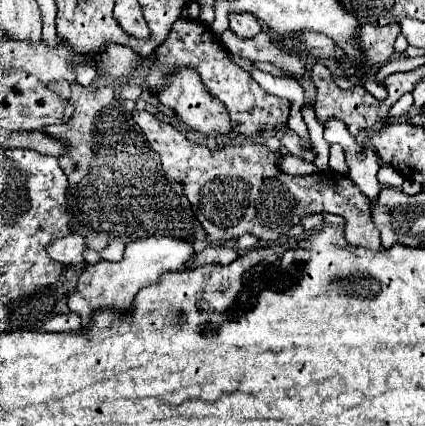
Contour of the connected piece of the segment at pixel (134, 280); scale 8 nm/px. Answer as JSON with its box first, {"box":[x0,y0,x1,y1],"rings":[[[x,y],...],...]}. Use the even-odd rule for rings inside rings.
{"box":[67,236,195,328],"rings":[[[149,236],[149,238],[143,238],[143,240],[129,242],[125,246],[123,260],[119,260],[119,262],[99,260],[97,264],[91,264],[81,272],[79,282],[77,282],[77,290],[67,300],[69,310],[79,314],[81,320],[83,320],[83,328],[87,328],[87,324],[91,322],[93,310],[97,310],[101,306],[127,310],[141,288],[157,284],[161,274],[165,274],[165,272],[187,270],[187,262],[193,256],[195,256],[195,248],[193,248],[191,242],[171,238],[171,236],[161,236],[161,238]]]}

